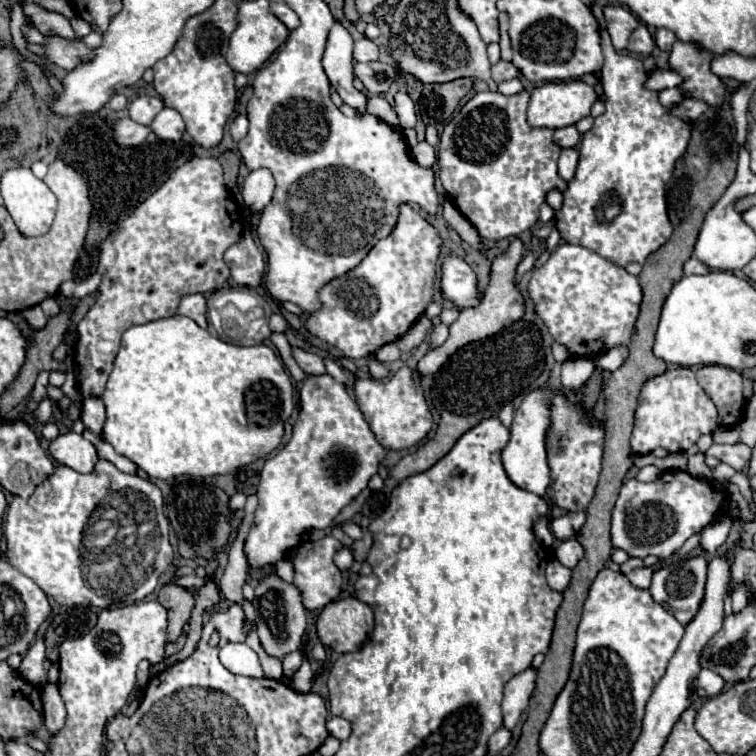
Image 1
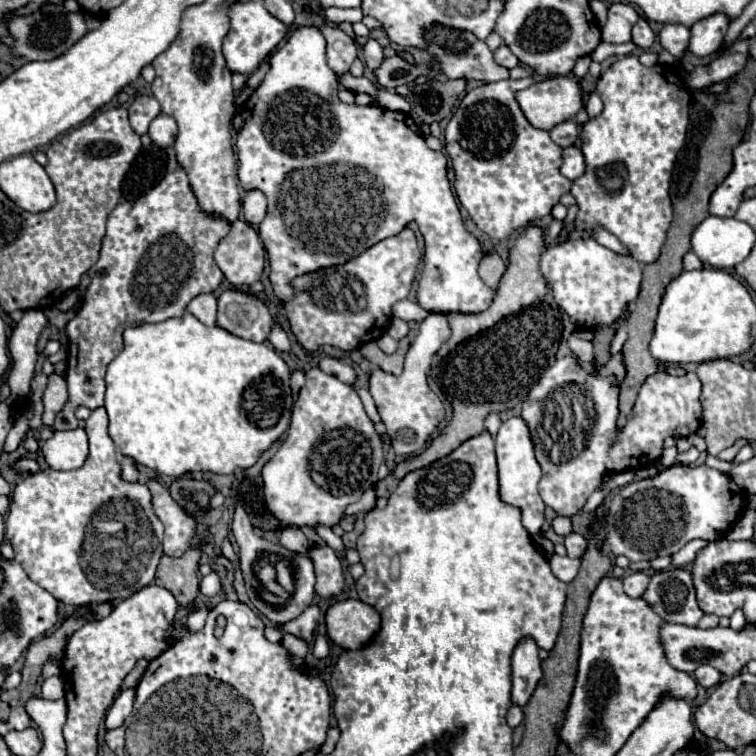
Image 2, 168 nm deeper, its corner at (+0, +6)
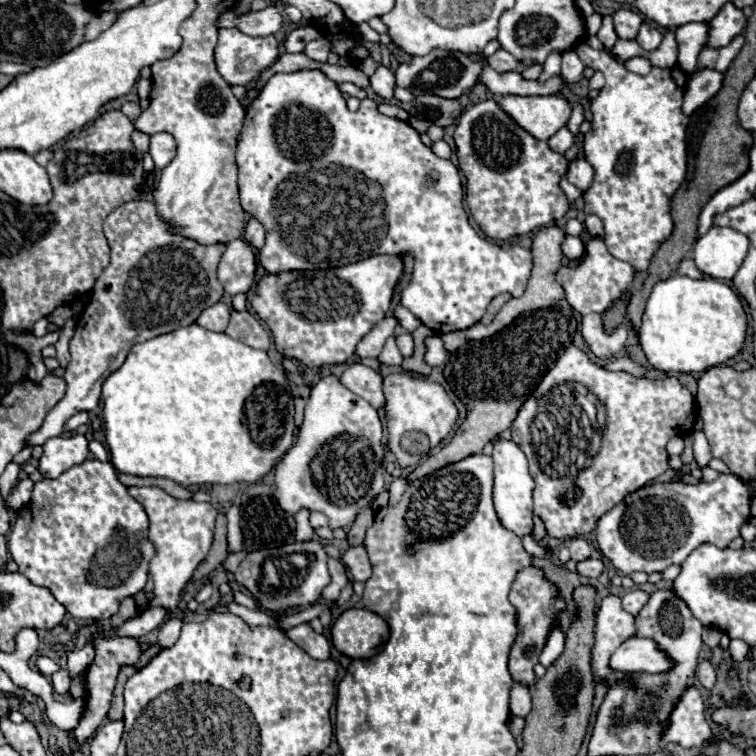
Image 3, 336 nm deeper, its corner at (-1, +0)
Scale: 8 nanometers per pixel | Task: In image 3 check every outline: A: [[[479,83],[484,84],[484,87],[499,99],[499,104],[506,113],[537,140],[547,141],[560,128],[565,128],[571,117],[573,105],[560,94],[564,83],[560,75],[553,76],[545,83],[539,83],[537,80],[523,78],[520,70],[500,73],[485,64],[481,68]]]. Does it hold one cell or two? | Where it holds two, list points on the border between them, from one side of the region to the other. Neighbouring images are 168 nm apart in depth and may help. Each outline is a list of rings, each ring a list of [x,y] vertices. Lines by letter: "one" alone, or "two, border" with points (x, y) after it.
A: two, border (559, 93), (543, 95), (509, 94), (498, 98)

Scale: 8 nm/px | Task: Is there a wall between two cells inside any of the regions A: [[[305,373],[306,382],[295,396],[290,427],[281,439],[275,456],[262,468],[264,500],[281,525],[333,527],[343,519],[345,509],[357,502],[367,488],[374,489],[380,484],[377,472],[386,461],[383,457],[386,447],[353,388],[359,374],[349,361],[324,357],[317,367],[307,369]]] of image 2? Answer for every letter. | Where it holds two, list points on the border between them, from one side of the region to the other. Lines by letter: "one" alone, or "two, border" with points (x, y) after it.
A: two, border (317, 367), (327, 373), (331, 373), (344, 383), (352, 385)

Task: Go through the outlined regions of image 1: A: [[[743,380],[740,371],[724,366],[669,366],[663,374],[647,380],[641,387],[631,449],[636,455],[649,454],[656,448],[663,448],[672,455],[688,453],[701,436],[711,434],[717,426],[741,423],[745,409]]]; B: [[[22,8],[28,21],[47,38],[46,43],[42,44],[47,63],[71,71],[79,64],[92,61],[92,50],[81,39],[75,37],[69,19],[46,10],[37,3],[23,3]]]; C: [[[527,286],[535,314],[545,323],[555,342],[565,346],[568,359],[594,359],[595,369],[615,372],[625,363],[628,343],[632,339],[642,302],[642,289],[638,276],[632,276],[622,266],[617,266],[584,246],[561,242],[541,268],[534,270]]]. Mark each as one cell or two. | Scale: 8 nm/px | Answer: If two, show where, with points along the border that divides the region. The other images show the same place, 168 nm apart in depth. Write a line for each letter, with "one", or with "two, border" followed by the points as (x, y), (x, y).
A: two, border (695, 368), (695, 379), (714, 403), (717, 410), (717, 421), (720, 424)
B: two, border (76, 38), (65, 39), (60, 36), (51, 36), (47, 39)
C: two, border (626, 346), (611, 347), (594, 359)

